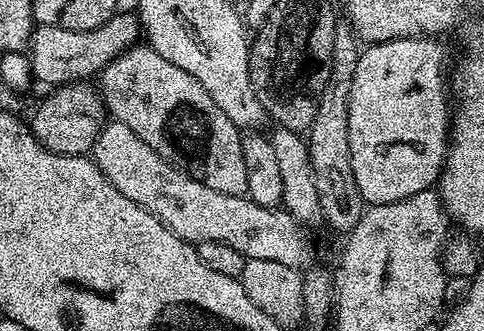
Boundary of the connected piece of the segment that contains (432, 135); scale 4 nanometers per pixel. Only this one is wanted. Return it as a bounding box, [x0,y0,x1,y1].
[348,36,452,205]

